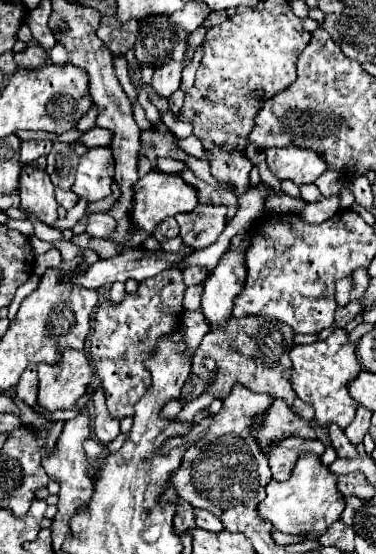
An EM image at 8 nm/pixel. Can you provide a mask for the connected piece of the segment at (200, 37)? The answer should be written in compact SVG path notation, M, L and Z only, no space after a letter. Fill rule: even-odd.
M198 27L194 33L190 33L190 37L188 37L188 59L186 59L184 65L190 65L196 47L198 47L198 45L204 41L204 37L206 37L206 31L208 31L208 27Z

